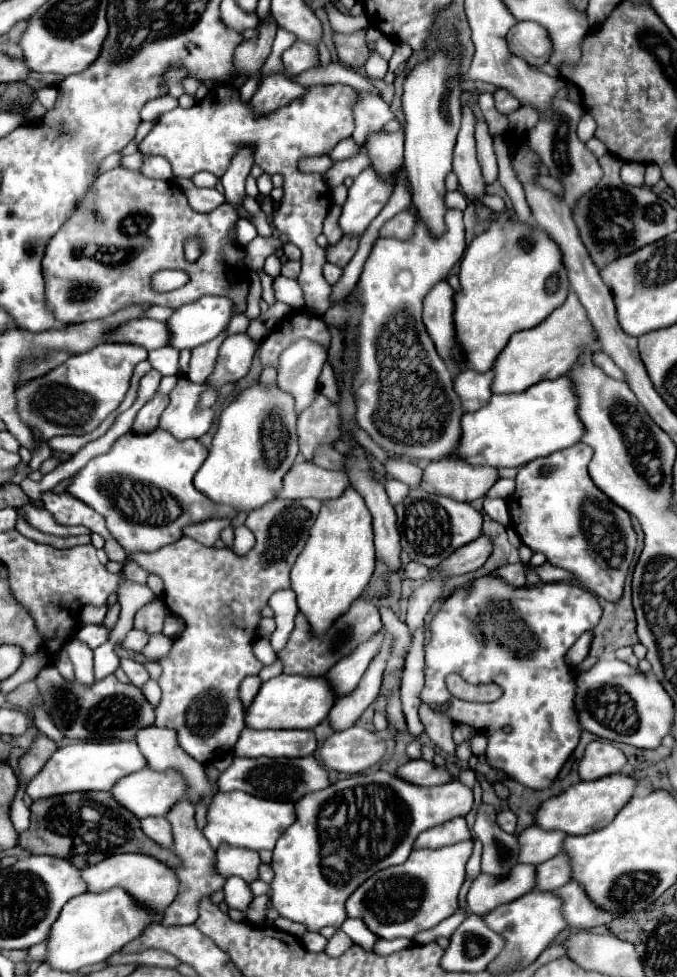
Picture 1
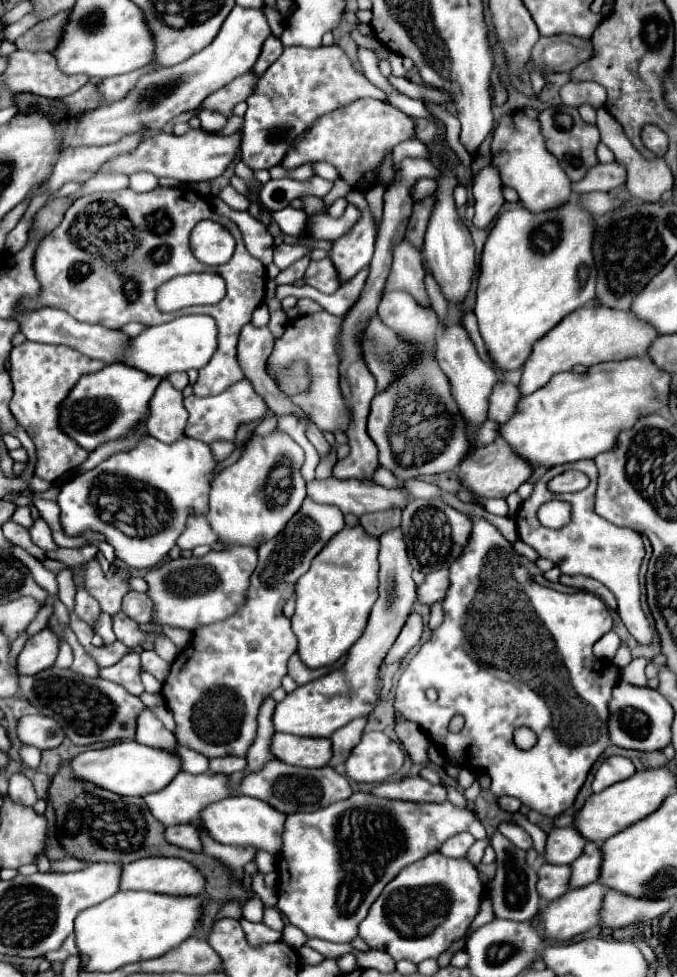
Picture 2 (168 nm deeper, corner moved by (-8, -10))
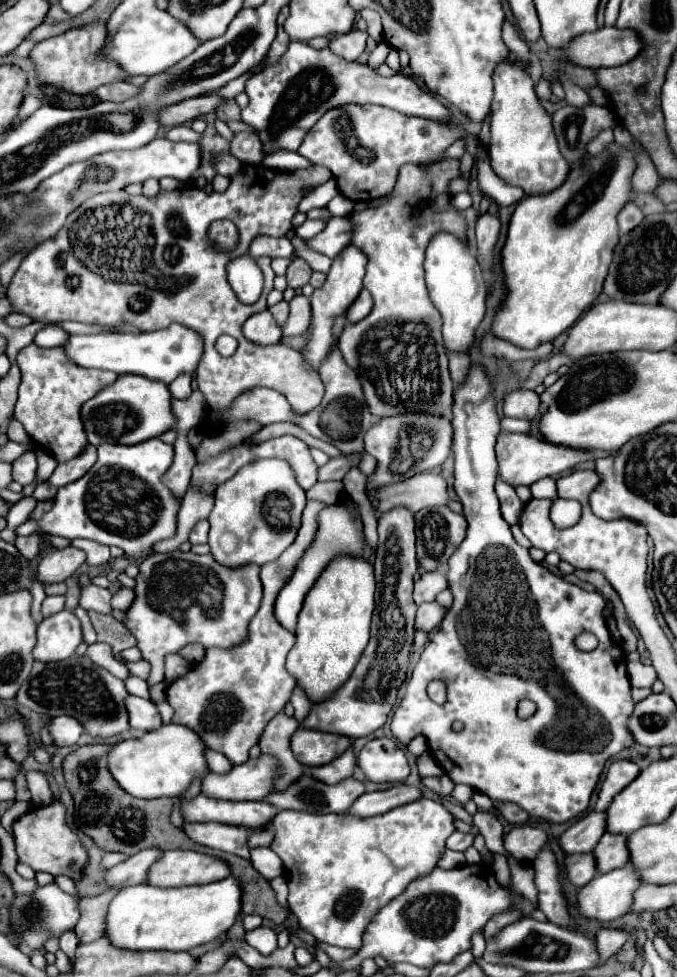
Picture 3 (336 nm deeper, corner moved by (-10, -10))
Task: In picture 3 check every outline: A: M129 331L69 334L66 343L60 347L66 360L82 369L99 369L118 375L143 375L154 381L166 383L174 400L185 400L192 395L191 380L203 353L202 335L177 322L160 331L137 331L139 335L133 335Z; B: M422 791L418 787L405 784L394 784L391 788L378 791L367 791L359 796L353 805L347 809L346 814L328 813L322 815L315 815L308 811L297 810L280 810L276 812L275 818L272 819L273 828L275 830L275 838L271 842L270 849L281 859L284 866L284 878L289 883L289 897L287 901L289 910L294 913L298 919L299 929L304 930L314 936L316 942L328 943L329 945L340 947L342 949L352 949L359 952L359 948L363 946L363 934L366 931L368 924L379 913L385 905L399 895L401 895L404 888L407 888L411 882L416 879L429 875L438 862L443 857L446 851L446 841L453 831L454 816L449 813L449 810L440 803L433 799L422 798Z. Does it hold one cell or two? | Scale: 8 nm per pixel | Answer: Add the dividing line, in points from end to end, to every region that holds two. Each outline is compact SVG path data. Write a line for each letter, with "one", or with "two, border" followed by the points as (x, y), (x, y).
A: two, border (192, 375), (190, 373), (179, 374), (169, 385)
B: two, border (421, 798), (400, 804), (374, 816), (358, 817), (346, 814)

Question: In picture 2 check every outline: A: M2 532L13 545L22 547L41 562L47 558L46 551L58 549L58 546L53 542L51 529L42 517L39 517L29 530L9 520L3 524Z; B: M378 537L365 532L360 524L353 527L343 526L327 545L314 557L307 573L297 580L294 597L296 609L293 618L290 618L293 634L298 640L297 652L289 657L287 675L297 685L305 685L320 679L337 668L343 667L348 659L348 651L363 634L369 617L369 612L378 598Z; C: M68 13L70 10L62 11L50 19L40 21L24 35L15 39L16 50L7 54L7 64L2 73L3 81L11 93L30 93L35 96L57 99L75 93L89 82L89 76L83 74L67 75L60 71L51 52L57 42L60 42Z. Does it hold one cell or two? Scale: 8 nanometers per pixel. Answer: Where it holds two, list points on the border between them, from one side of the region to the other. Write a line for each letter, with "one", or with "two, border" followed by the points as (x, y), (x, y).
A: two, border (29, 530), (30, 538), (45, 552)
B: two, border (297, 652), (296, 654), (299, 659), (310, 668), (333, 664), (343, 654), (347, 654)
C: two, border (16, 50), (33, 51), (50, 51)

